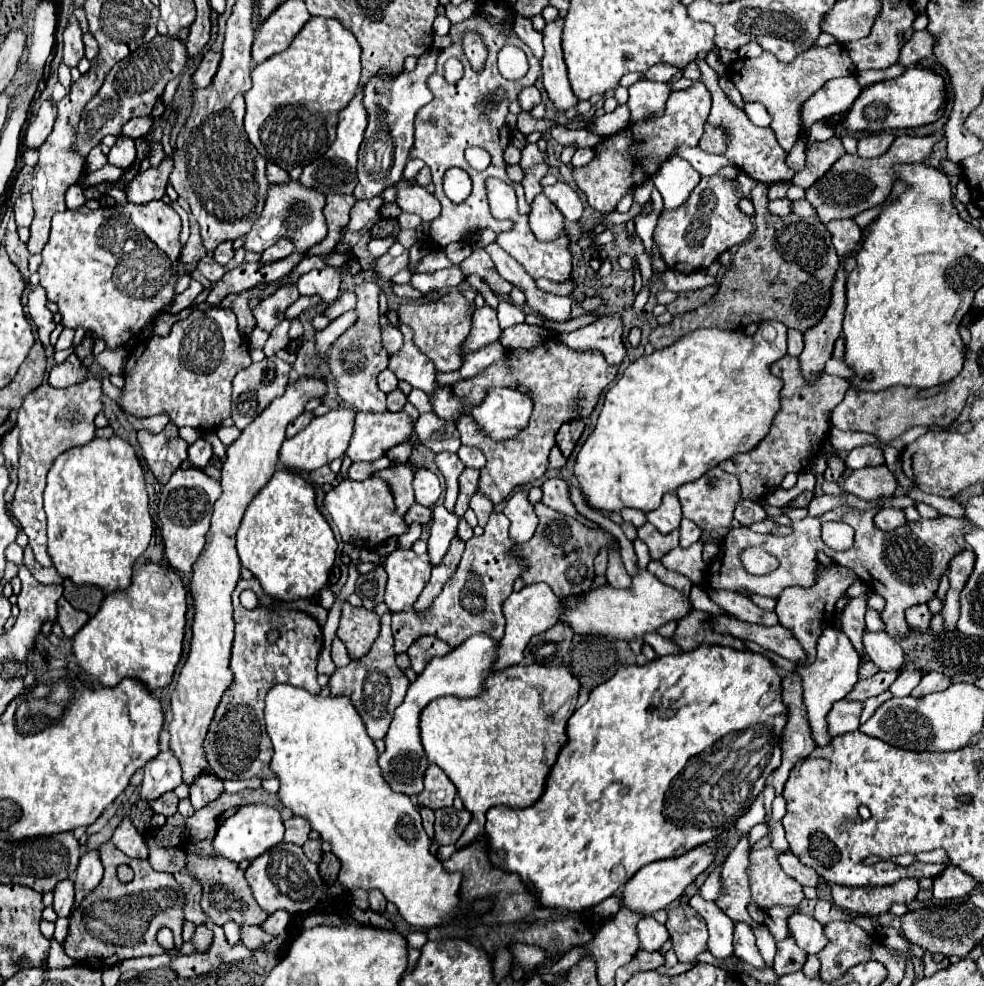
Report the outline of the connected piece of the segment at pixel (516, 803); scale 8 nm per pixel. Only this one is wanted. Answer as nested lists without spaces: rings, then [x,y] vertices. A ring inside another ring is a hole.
[[[540,664],[530,666],[508,666],[504,672],[494,672],[486,682],[484,690],[472,698],[458,698],[446,696],[432,700],[420,718],[420,734],[426,756],[430,762],[436,762],[446,776],[454,782],[458,796],[464,802],[464,808],[472,812],[472,822],[458,838],[456,848],[464,848],[464,844],[472,844],[478,834],[484,830],[484,814],[488,808],[506,804],[510,808],[530,806],[540,800],[546,784],[546,776],[550,768],[558,760],[562,746],[566,744],[567,720],[553,721],[558,710],[570,708],[570,715],[576,708],[580,692],[578,678],[566,666],[546,668]]]

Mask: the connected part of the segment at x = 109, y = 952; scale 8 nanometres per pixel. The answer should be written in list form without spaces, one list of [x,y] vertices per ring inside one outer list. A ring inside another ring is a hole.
[[[106,842],[100,846],[100,856],[104,864],[104,878],[68,918],[70,928],[62,944],[64,952],[70,958],[80,960],[80,964],[110,968],[128,958],[162,954],[164,950],[156,942],[156,934],[160,928],[170,928],[174,934],[174,942],[176,942],[176,948],[170,952],[170,956],[176,956],[176,952],[182,946],[182,924],[184,924],[182,904],[184,900],[182,900],[182,892],[174,876],[166,872],[162,874],[154,872],[148,860],[126,858],[122,852],[118,852],[118,848],[114,848],[112,842]],[[120,864],[128,864],[134,870],[132,882],[128,884],[118,882],[116,868]]]

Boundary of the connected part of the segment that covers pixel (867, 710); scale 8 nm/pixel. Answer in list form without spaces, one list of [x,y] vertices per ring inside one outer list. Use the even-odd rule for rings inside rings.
[[[884,692],[884,694],[880,694],[880,696],[876,696],[876,698],[870,698],[870,700],[866,700],[864,702],[864,710],[862,710],[862,716],[860,716],[860,724],[864,724],[872,714],[874,714],[874,710],[880,706],[880,704],[884,704],[886,700],[890,700],[892,696],[890,696],[890,692]]]

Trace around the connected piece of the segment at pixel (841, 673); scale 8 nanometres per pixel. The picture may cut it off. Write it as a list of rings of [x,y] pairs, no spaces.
[[[826,628],[826,632],[822,634],[822,640],[818,640],[818,656],[814,660],[814,664],[806,664],[806,666],[794,666],[794,662],[788,662],[781,656],[772,652],[767,652],[758,644],[751,641],[744,641],[745,646],[753,652],[764,654],[767,658],[772,658],[786,674],[798,674],[804,682],[804,704],[806,704],[806,712],[808,712],[808,724],[810,724],[810,732],[814,738],[816,746],[826,746],[832,738],[826,730],[826,716],[830,712],[830,708],[834,706],[834,702],[846,698],[846,694],[850,692],[850,688],[854,688],[854,684],[858,682],[858,666],[860,666],[860,658],[852,646],[852,642],[848,640],[848,636],[836,628]]]

